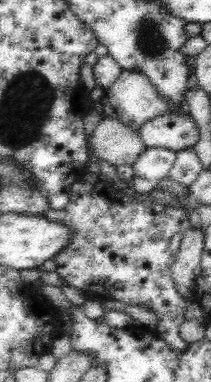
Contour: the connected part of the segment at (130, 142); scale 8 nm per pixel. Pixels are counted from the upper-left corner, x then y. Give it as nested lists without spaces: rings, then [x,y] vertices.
[[[102,117],[102,120],[93,131],[91,146],[99,159],[106,159],[108,163],[117,165],[133,165],[139,155],[147,148],[138,131],[130,129],[121,121],[110,117]]]

